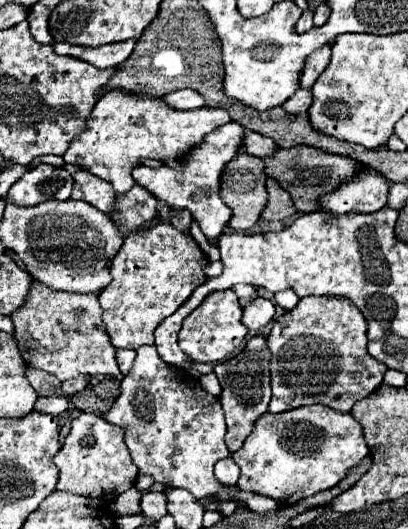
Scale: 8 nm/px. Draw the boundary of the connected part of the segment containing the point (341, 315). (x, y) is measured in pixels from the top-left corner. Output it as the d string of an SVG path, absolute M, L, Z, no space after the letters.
M306 296L300 298L294 310L284 312L272 326L268 336L268 348L272 352L270 372L272 372L272 400L268 412L278 414L282 410L292 410L308 404L324 404L338 412L350 412L352 406L372 394L384 380L388 366L372 358L366 350L366 318L362 312L346 298L336 296Z

